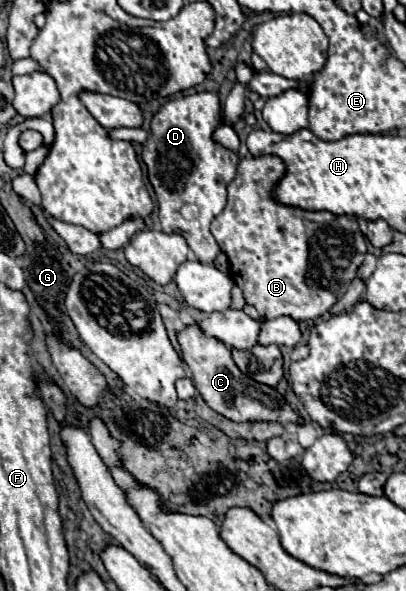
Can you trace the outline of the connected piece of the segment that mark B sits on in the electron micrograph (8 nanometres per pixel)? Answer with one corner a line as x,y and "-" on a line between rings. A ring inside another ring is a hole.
244,157
238,163
238,173
236,173
234,181
228,183
228,203
226,203
224,211
218,217
214,217
210,231
212,231
214,239
218,241
220,249
228,255
230,275
232,275
234,283
242,289
246,303
252,305
252,307
256,307
256,311
260,313
260,319
276,319
276,317
286,315
286,317
292,317
294,321
300,323
300,321
316,319
316,317
328,313
344,297
344,293
348,291
348,285
356,277
358,265
364,261
364,255
366,255
366,239
364,239
364,235
358,229
356,217
348,217
348,215
346,217
336,217
336,215
332,215
328,211
304,211
304,209
298,209
298,207
286,207
286,205
276,203
272,199
272,185
282,177
282,173
284,173
284,165
282,165
282,161
278,157

